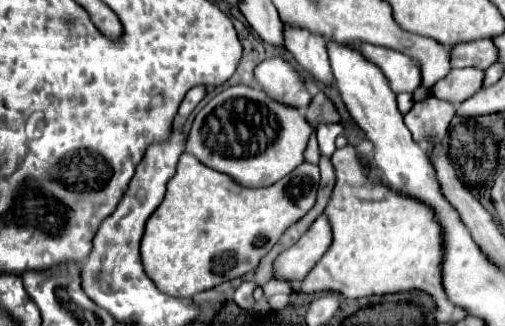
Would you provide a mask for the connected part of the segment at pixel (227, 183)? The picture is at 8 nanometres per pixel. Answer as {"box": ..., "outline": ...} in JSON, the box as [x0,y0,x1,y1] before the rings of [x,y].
{"box":[141,153,319,297],"outline":[[[183,153],[181,159],[179,159],[179,165],[177,165],[177,173],[175,177],[169,181],[167,185],[167,195],[163,199],[163,203],[155,209],[155,213],[149,217],[147,221],[147,229],[145,229],[145,235],[143,235],[143,241],[141,241],[141,261],[143,261],[143,267],[147,271],[147,275],[153,279],[153,283],[157,285],[159,291],[167,293],[167,295],[173,295],[173,297],[193,297],[195,293],[199,291],[205,291],[205,289],[211,289],[219,283],[225,283],[229,279],[235,279],[235,277],[243,277],[245,273],[253,271],[259,261],[271,251],[271,247],[281,239],[281,235],[293,225],[297,223],[313,205],[315,205],[315,199],[317,199],[317,189],[319,189],[319,167],[317,165],[311,165],[311,163],[303,163],[299,165],[293,173],[289,173],[287,177],[283,177],[281,181],[277,181],[275,185],[269,185],[269,187],[259,187],[259,189],[251,189],[251,187],[243,187],[239,185],[233,177],[225,175],[225,173],[219,173],[207,165],[203,165],[201,161],[197,161],[197,157],[189,155],[189,153]]]}

